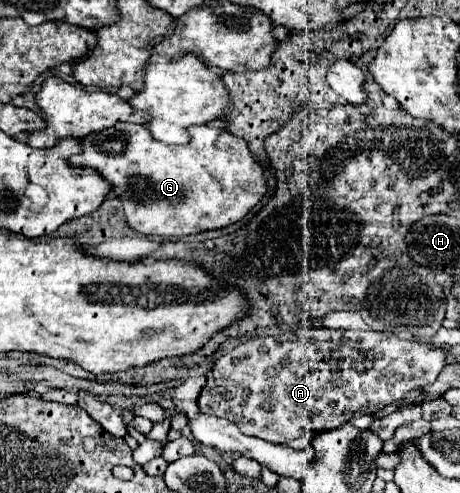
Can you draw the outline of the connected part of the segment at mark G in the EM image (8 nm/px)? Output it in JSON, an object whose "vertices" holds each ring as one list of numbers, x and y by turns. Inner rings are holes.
{"vertices":[[117,122,111,128,81,138,81,152,71,156,69,164,75,168,97,170,113,186,113,192,117,192,117,198,123,202,129,228,143,236,189,236,203,230,223,228,241,220,261,200,261,196,267,190,263,168,249,152,247,142,233,136,227,130,191,126,187,128,187,132,191,136,189,144,169,146,153,140,149,130,141,124]]}

